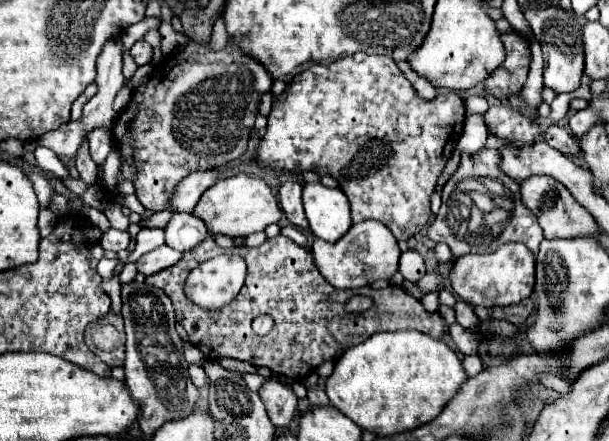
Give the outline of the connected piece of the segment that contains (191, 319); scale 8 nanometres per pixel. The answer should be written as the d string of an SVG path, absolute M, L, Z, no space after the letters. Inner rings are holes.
M208 235L206 241L186 251L182 261L178 261L178 265L172 265L170 269L162 269L146 277L146 283L162 289L170 297L176 309L176 317L188 335L188 341L194 347L198 347L208 361L230 357L250 365L268 367L272 373L292 379L308 377L324 361L338 357L340 351L346 351L348 347L366 341L374 333L414 329L434 339L440 339L444 335L442 317L438 313L428 313L422 307L422 303L412 295L408 295L402 287L388 285L386 289L378 291L370 287L348 289L348 291L334 289L324 281L324 277L316 269L310 251L296 245L292 239L284 235L266 239L258 247L242 245L232 249L218 247L214 237ZM218 251L236 253L244 257L248 265L248 277L242 291L232 303L224 305L222 309L200 309L184 295L184 281L188 273L194 269L194 265L200 265L202 261L216 257ZM352 295L370 297L372 307L364 313L348 315L344 311L344 303ZM258 315L270 315L274 319L272 331L264 337L252 331L252 321Z

